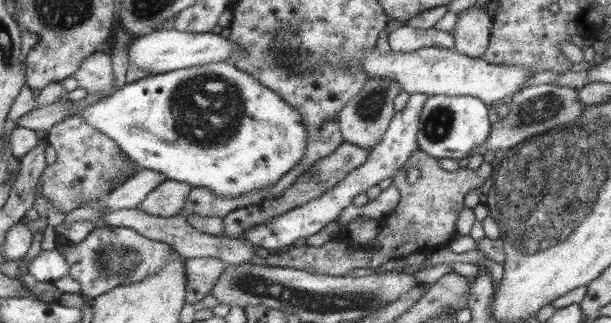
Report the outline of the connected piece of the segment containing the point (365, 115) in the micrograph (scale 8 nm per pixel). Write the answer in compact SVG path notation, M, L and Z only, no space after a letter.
M389 78L368 79L360 93L341 110L339 124L346 142L357 144L361 148L373 149L382 141L383 134L395 117L394 99L401 91L395 80Z

